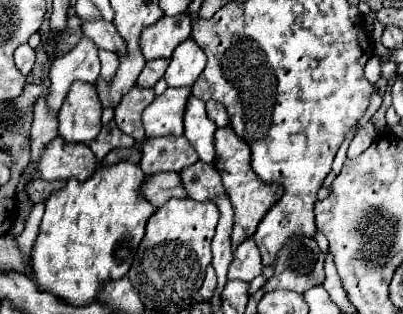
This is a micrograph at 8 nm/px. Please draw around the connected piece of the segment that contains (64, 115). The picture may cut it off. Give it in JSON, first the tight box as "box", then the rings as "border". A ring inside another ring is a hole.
{"box":[59,83,101,143],"border":[[[73,83],[59,109],[59,137],[65,143],[89,143],[101,131],[101,101],[93,83]]]}

